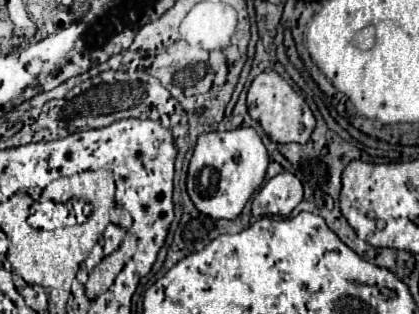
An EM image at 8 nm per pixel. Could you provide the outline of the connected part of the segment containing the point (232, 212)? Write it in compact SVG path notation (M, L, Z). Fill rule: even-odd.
M235 128L227 132L205 132L197 138L189 170L187 194L201 214L211 218L235 220L247 200L261 186L267 172L269 156L255 128Z

